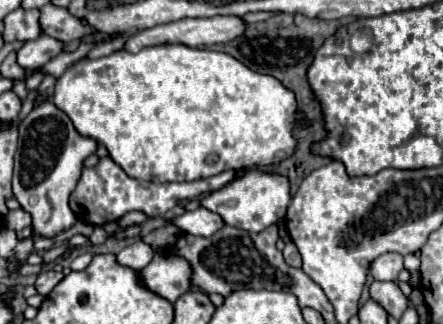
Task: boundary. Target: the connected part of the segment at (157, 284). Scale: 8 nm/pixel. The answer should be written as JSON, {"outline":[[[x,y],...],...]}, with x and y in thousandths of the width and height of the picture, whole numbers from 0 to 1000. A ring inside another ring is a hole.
{"outline":[[[350,784],[336,821],[318,833],[318,877],[395,932],[431,895],[431,815],[395,784]]]}

